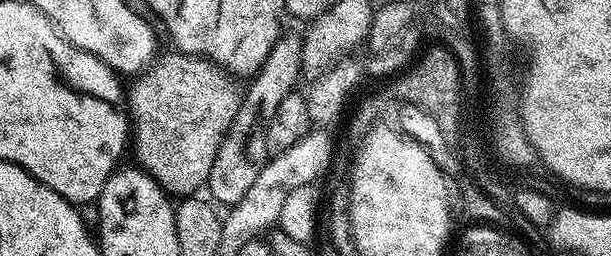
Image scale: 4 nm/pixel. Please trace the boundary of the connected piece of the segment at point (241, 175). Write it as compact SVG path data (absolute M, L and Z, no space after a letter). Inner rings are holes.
M300 34L278 35L271 53L267 53L267 61L263 61L261 68L248 80L249 88L244 88L235 121L231 121L229 131L219 145L219 153L215 153L215 165L211 165L207 191L210 191L208 194L218 204L232 205L243 201L247 189L251 189L255 177L259 177L259 173L265 168L271 155L267 149L269 122L271 117L275 117L275 109L279 109L283 97L294 94L296 87L293 86L296 85L297 78L303 75L301 62L304 44L304 38Z

